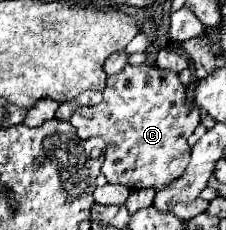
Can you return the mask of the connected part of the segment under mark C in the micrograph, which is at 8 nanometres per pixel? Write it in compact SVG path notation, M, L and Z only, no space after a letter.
M126 64L122 72L108 76L108 84L104 90L104 100L96 106L80 106L70 124L76 128L80 138L100 136L106 142L106 162L102 166L102 174L110 184L122 184L130 190L154 188L162 190L170 182L174 182L188 166L190 146L188 138L200 124L200 110L186 100L186 86L182 84L176 72L168 72L156 68L154 64Z

